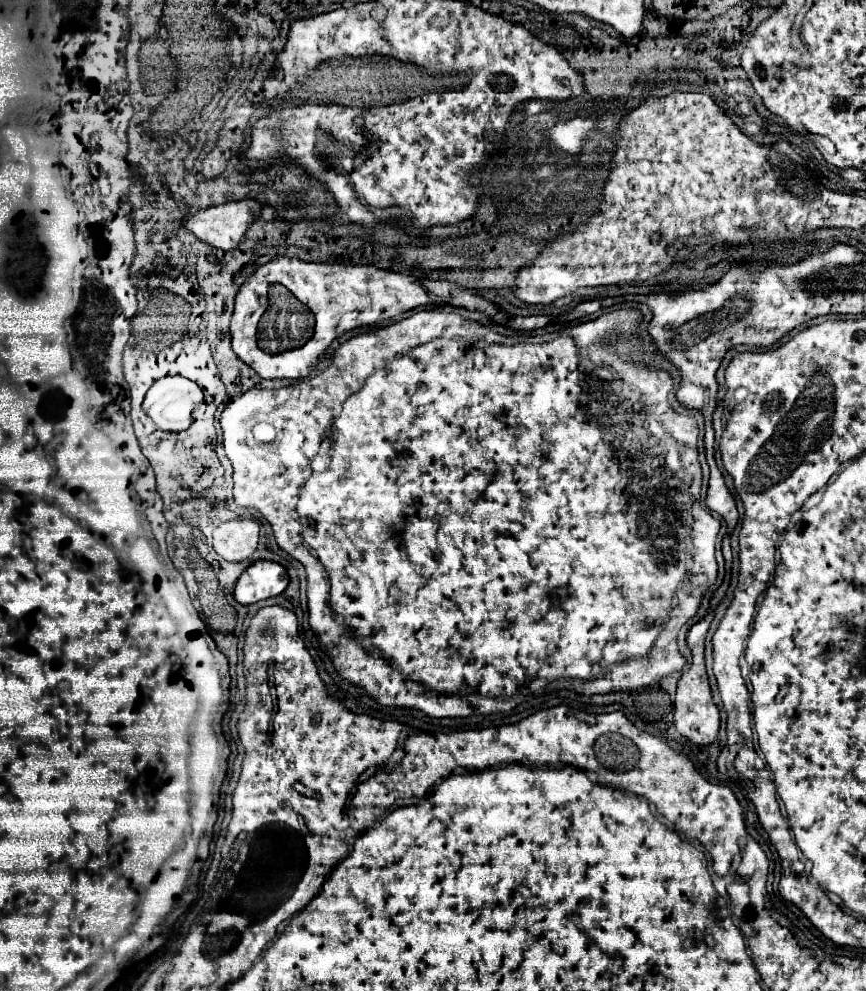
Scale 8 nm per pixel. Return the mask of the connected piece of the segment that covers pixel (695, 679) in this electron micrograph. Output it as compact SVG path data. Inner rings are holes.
M707 613L703 621L699 621L697 625L693 625L687 633L687 645L691 649L691 667L689 671L683 673L683 677L677 683L677 697L675 697L675 729L689 739L693 745L711 745L713 741L717 741L719 737L719 709L713 703L711 697L711 689L709 689L709 679L707 679L707 671L705 671L705 659L703 659L703 651L705 651L705 633L709 631L709 625L713 621L713 613Z

